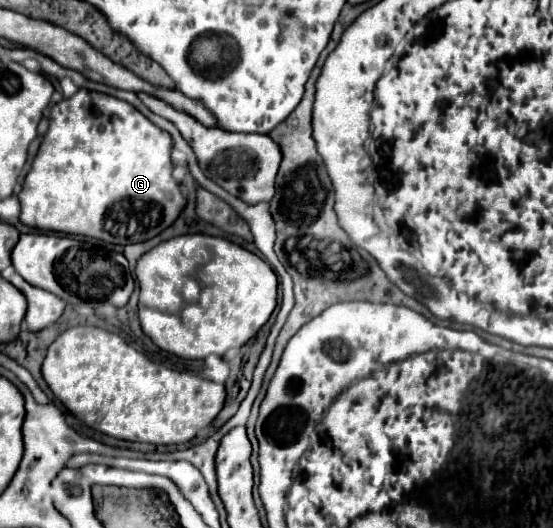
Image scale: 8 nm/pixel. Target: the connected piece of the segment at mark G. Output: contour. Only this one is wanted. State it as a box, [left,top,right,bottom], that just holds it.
[19,88,187,246]

